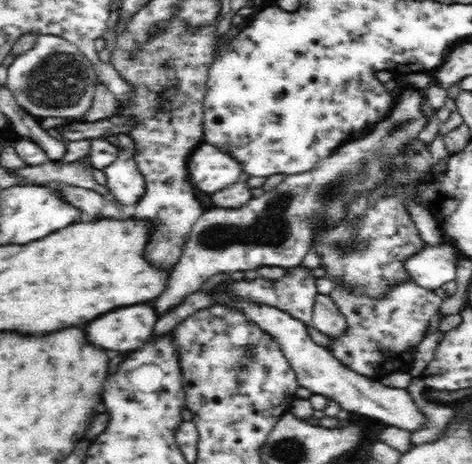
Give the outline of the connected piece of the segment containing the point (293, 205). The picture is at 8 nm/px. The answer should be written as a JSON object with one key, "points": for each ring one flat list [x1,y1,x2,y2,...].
{"points":[[403,92,392,116,378,123,372,132,366,133,360,140,350,141,339,148,332,158,318,164,316,172,306,172,298,176,286,176,286,180,272,192,260,197,252,197,244,206,235,209,213,207,205,210,192,226,182,254,182,260,176,264,160,298,152,300,156,314,162,318,190,294,198,292,199,287,216,274,230,274,256,270,262,266,276,266,286,270,298,267,308,253,312,242,312,229,308,218,316,212,325,216,340,218,344,204,354,196,356,190,372,189,380,179,382,160,396,152,404,140,416,136,426,124,420,106,420,93]]}

